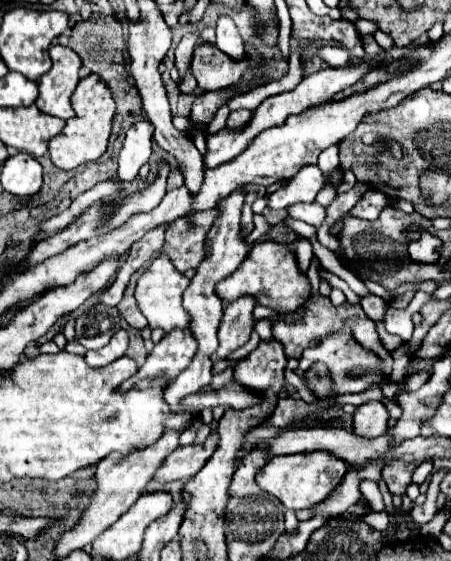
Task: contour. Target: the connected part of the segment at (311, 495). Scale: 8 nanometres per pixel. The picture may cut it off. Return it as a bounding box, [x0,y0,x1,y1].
[256,452,348,510]

